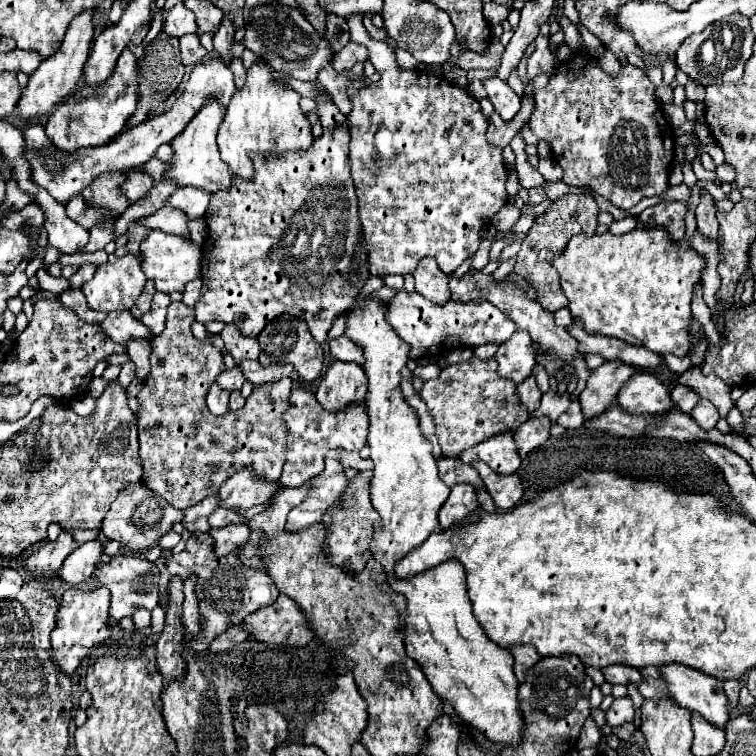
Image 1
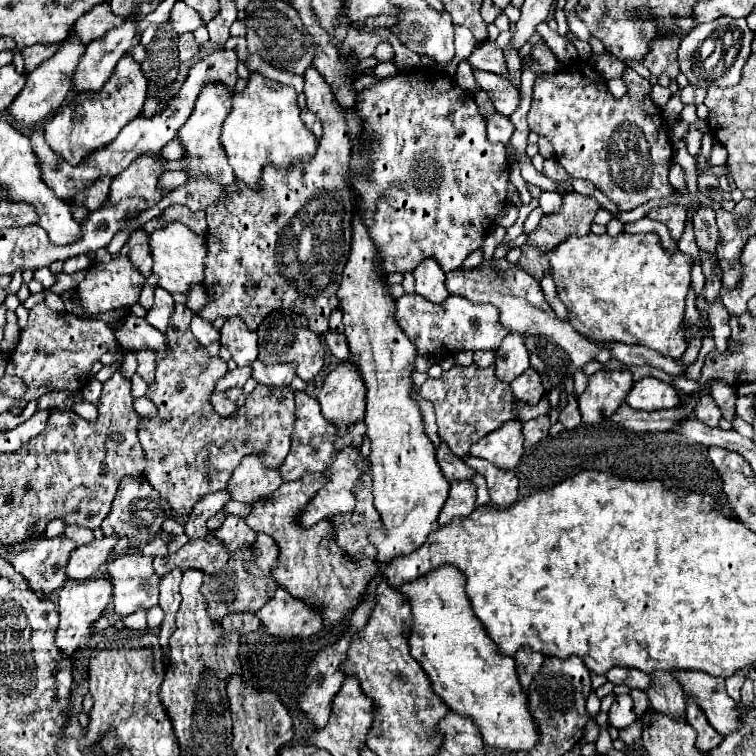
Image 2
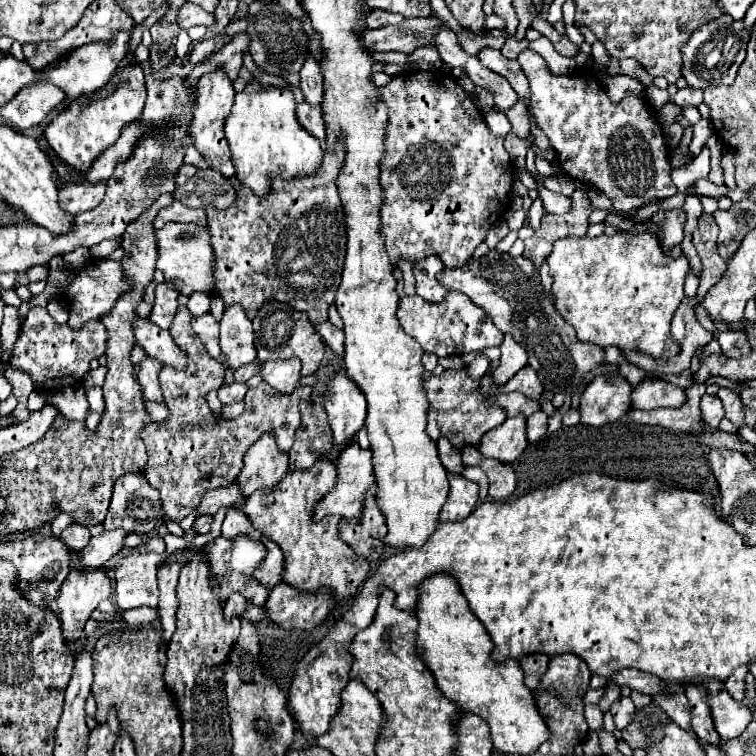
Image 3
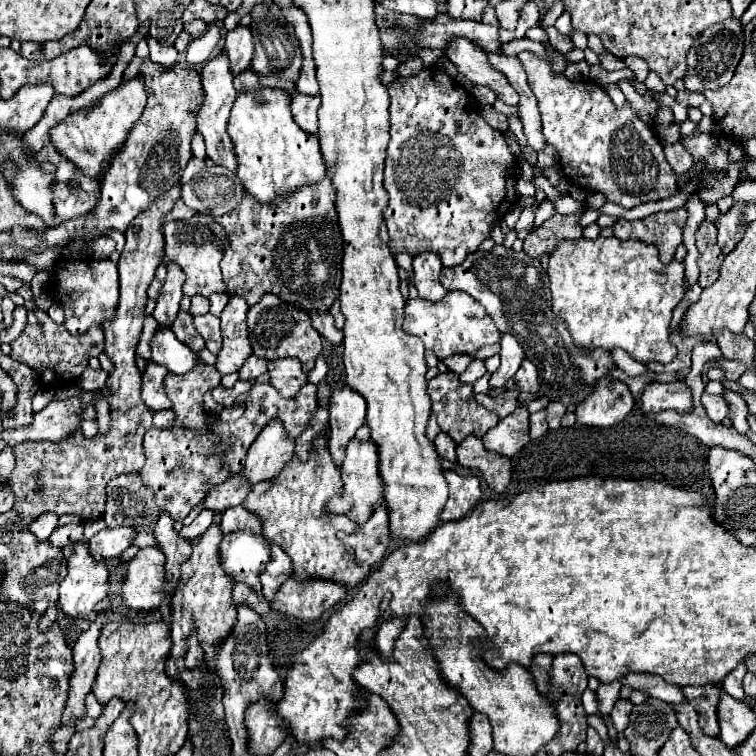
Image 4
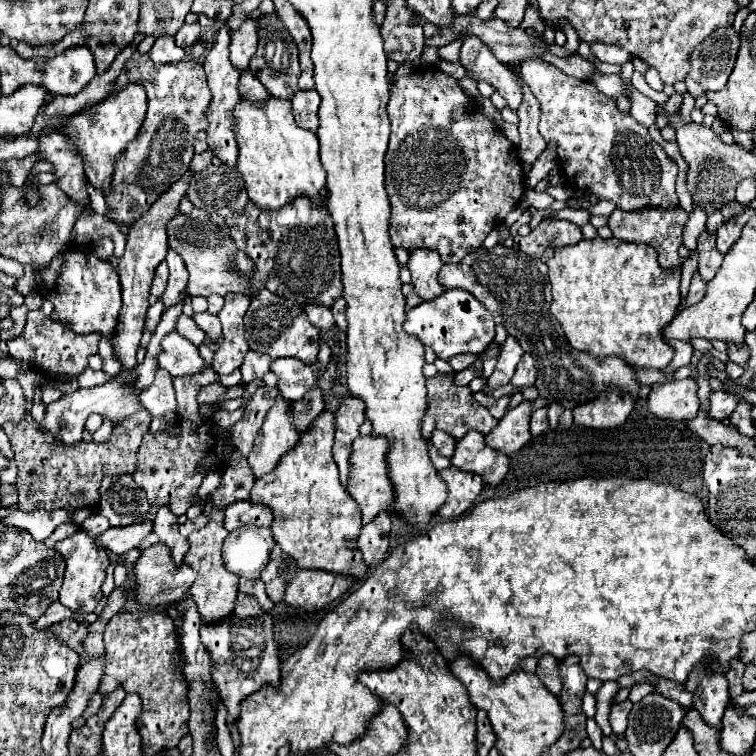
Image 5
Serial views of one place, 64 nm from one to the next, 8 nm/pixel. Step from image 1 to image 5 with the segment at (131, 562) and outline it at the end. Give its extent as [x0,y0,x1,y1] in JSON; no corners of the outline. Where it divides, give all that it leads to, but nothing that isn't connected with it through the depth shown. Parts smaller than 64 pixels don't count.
[134,544,196,606]

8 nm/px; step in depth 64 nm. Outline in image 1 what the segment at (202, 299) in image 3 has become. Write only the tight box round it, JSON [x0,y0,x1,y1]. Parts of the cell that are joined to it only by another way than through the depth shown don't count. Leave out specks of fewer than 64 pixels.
[182,278,202,308]

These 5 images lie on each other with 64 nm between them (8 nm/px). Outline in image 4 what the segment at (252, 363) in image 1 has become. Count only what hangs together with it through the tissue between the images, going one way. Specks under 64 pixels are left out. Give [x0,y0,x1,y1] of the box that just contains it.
[268,358,308,398]

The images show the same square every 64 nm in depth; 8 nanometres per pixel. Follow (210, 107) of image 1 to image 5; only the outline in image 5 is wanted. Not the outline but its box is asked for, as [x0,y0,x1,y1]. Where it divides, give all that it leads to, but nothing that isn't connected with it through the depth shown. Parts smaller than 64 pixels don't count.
[204,26,242,166]

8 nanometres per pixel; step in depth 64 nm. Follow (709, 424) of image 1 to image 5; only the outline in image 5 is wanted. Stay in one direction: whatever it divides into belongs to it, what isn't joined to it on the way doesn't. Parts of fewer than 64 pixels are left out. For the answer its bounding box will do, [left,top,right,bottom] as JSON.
[710,390,744,420]

